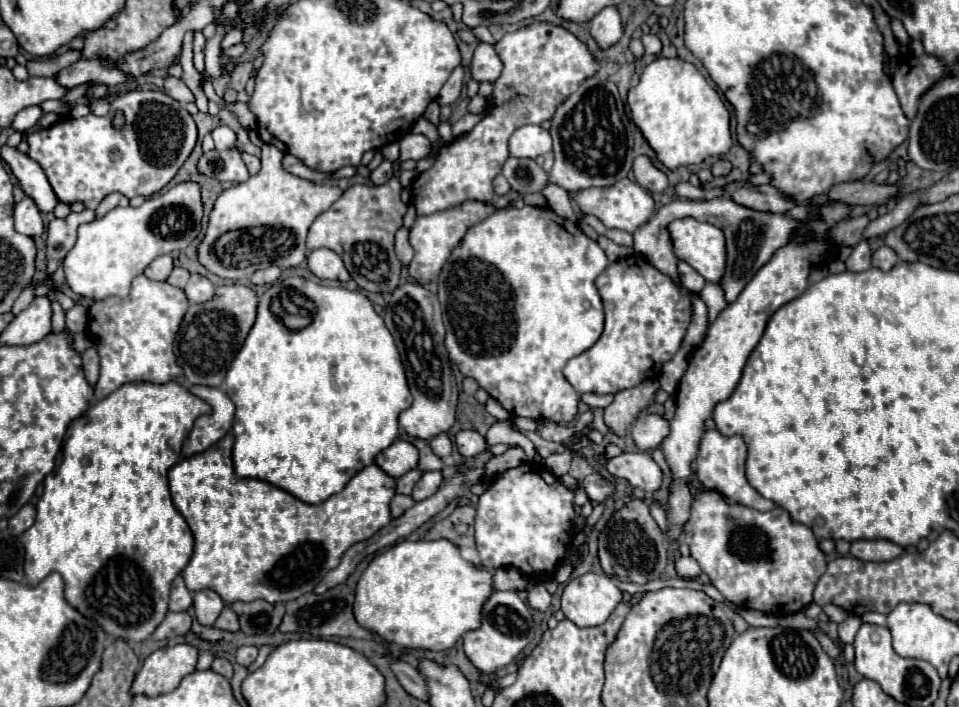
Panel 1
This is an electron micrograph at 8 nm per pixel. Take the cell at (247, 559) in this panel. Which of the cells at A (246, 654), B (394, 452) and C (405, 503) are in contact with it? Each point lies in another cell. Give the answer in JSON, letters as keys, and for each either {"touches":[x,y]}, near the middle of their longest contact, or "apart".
{"A":"apart","B":{"touches":[385,472]},"C":{"touches":[389,506]}}

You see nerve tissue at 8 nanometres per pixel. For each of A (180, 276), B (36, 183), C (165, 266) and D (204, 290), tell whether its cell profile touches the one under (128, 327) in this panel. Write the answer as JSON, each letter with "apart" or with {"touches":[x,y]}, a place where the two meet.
{"A":{"touches":[173,285]},"B":"apart","C":{"touches":[152,278]},"D":{"touches":[185,296]}}

